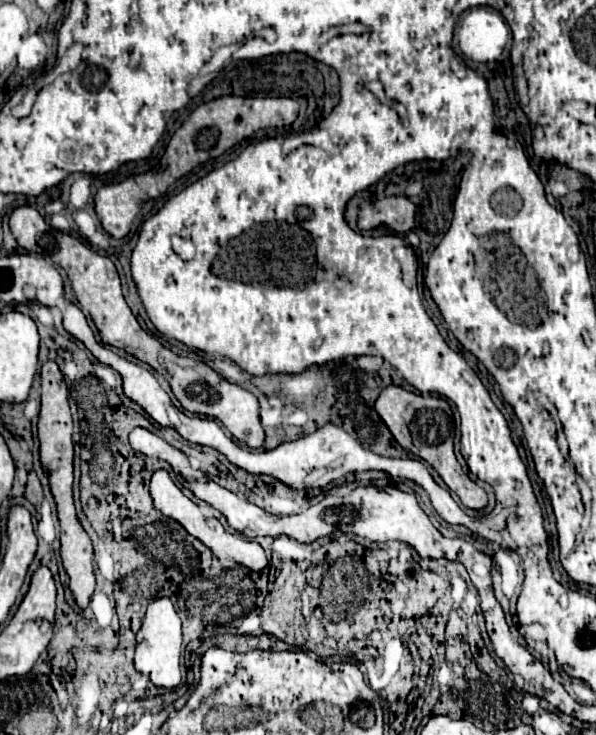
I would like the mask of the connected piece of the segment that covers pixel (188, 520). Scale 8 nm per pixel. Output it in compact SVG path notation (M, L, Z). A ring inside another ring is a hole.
M156 470L156 472L154 472L152 482L150 482L150 494L152 494L154 506L156 506L162 514L166 514L166 516L170 516L172 520L180 522L194 538L198 538L200 542L204 542L204 544L212 550L212 554L214 554L218 560L232 558L232 560L236 560L238 564L242 564L242 566L246 566L246 568L250 568L250 570L254 570L254 572L260 572L260 570L266 568L268 560L266 560L266 554L264 554L264 550L262 550L262 546L260 546L258 542L252 542L252 540L234 536L234 534L226 532L226 528L224 528L216 518L206 518L206 516L202 514L202 510L200 510L192 500L188 500L188 498L180 492L180 488L172 482L172 478L168 476L166 470Z

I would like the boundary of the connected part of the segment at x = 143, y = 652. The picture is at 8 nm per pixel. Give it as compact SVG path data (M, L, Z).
M156 598L150 602L146 610L146 618L142 622L142 628L136 636L136 656L134 666L138 672L146 674L156 686L174 688L180 684L180 646L182 646L182 630L180 630L180 618L176 614L176 608L170 598Z

